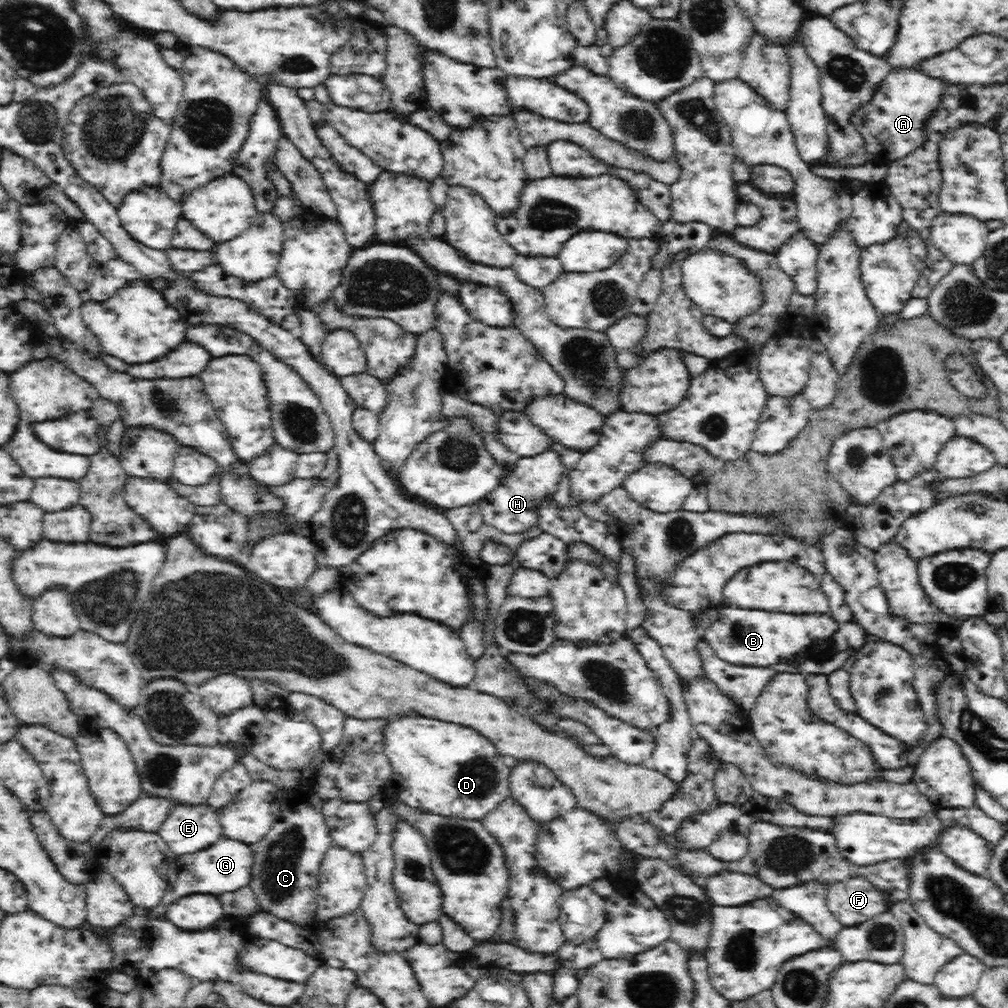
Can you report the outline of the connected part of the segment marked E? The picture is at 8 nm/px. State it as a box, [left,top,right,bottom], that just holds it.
[157,804,222,854]

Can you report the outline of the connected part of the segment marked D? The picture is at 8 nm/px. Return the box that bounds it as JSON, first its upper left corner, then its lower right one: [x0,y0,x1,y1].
[384,714,511,821]

